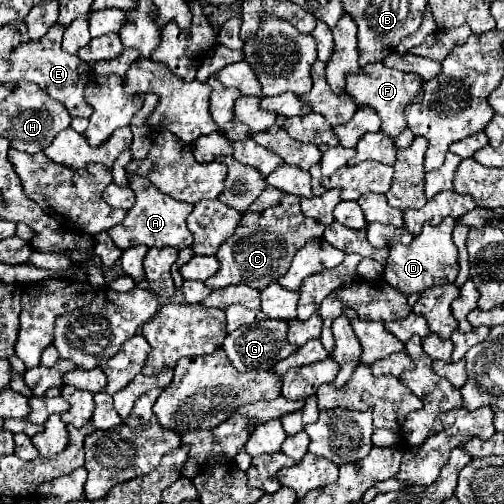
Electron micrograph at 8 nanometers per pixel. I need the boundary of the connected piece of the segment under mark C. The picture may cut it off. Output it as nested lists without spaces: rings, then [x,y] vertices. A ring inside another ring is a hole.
[[[283,195],[283,199],[275,207],[261,213],[249,211],[239,221],[235,233],[219,247],[215,257],[219,259],[221,267],[213,277],[209,277],[207,285],[213,291],[231,283],[245,283],[253,285],[255,289],[265,289],[265,285],[277,281],[281,275],[287,273],[293,255],[301,247],[305,247],[307,241],[323,237],[323,229],[325,225],[301,213],[297,195]]]

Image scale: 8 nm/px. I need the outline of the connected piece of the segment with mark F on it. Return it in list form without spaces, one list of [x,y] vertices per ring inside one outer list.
[[[377,63],[361,67],[361,73],[353,73],[353,77],[349,77],[347,81],[347,93],[353,97],[357,107],[371,107],[373,111],[377,111],[377,115],[381,117],[381,133],[397,139],[407,129],[407,121],[403,115],[405,107],[413,101],[421,101],[423,97],[421,85],[423,79],[417,73],[403,73],[397,69],[389,69],[383,63]]]

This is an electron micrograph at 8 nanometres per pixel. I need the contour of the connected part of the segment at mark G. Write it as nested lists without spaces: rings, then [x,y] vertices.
[[[265,319],[255,325],[243,325],[237,331],[229,333],[225,337],[223,349],[235,369],[243,371],[269,371],[273,365],[291,353],[295,353],[295,345],[289,345],[287,341],[287,321],[275,321],[275,319]]]

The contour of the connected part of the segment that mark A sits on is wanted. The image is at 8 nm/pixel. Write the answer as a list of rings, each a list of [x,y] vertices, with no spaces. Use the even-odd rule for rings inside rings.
[[[133,175],[129,181],[131,181],[129,187],[135,191],[135,205],[133,205],[133,209],[127,211],[127,217],[123,223],[119,223],[107,231],[109,237],[113,239],[113,243],[119,249],[147,245],[147,247],[173,247],[173,249],[181,251],[185,247],[191,247],[193,235],[189,233],[185,219],[191,213],[193,205],[175,201],[173,197],[167,197],[165,193],[155,189],[155,185],[151,185],[145,177]]]

